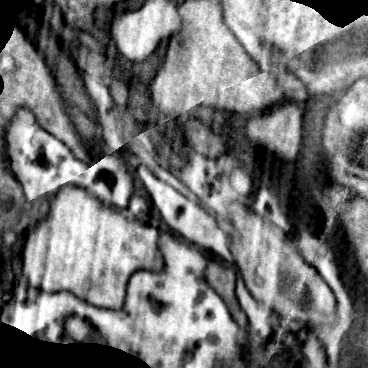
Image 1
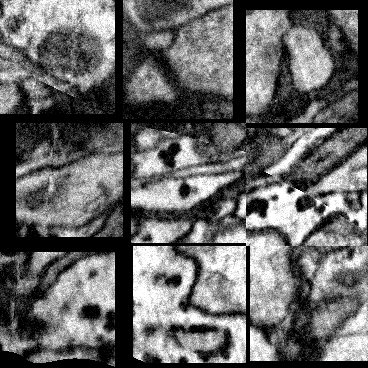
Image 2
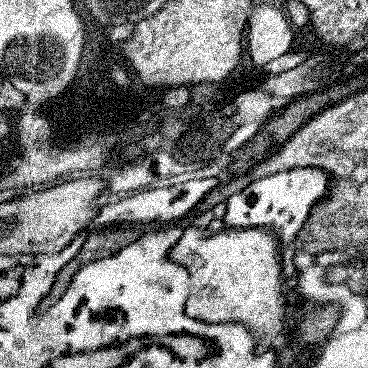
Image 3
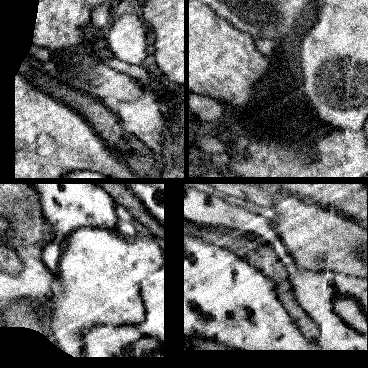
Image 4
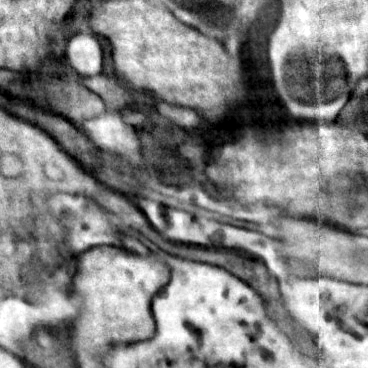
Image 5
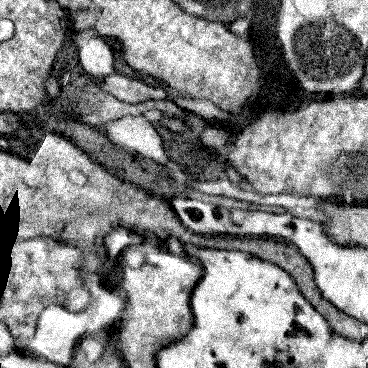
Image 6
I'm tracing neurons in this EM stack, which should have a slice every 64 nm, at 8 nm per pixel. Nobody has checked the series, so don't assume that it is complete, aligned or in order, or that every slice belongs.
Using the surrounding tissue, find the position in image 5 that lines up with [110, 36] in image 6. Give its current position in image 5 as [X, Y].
[102, 35]

